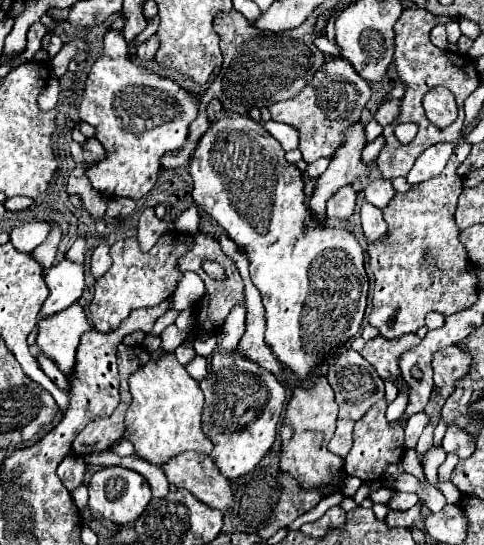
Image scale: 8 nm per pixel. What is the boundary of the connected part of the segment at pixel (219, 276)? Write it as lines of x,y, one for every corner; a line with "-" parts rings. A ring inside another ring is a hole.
206,261
203,263
202,268
209,276
217,281
221,281
225,278
224,268
216,262

